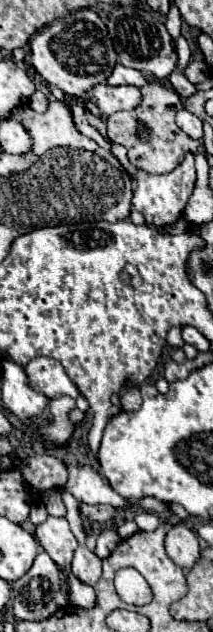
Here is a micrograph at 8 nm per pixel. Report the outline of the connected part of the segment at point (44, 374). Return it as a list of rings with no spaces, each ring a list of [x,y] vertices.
[[[36,357],[24,367],[24,373],[28,375],[30,387],[44,393],[48,399],[56,399],[62,395],[76,399],[80,395],[78,387],[70,381],[64,367],[56,359]]]

